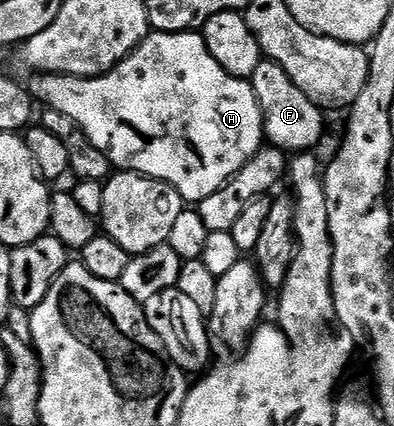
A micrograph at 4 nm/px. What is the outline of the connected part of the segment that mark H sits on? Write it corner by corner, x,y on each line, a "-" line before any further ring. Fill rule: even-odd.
149,31
140,47
103,76
63,76
45,72
31,77
26,91
37,105
70,118
112,163
113,169
137,172
170,184
189,205
198,206
234,177
265,143
264,119
251,83
231,76
214,62
199,31

